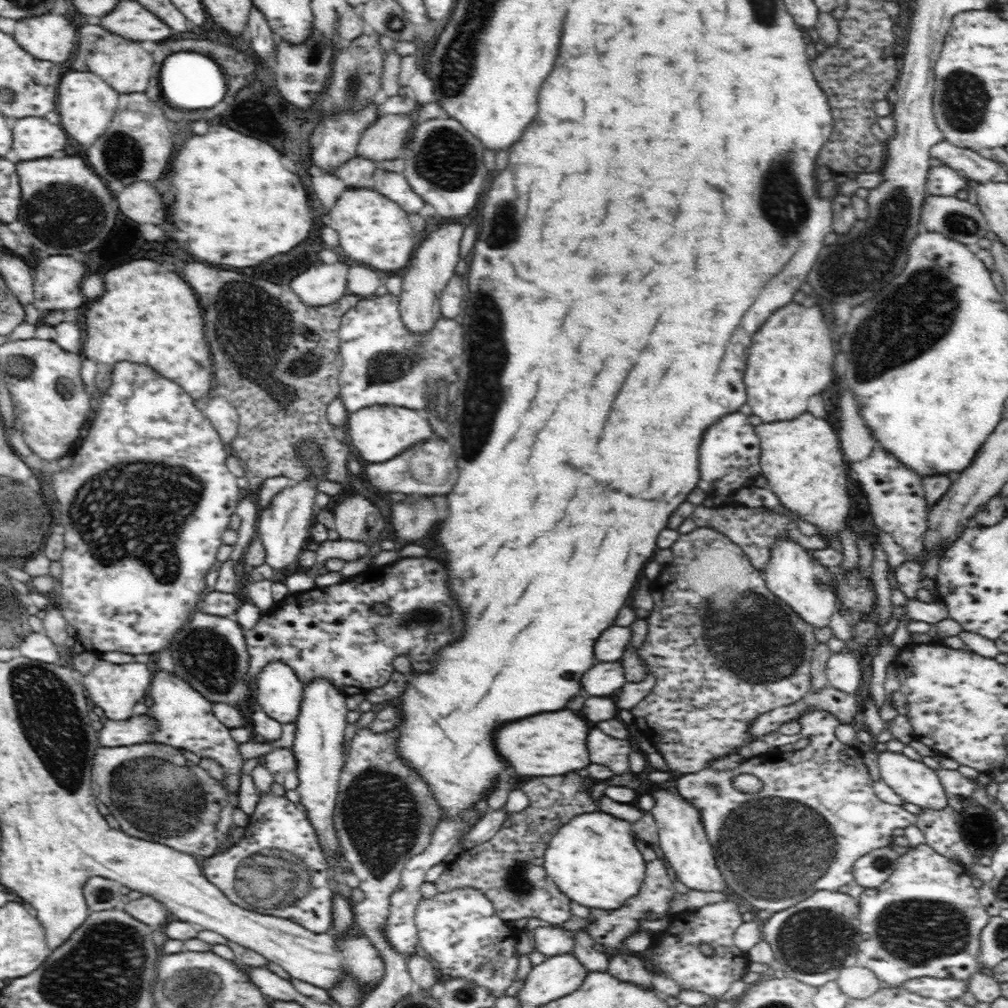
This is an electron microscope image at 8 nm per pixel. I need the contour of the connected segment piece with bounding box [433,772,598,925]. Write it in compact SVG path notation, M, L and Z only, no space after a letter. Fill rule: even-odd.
M570 772L570 776L532 778L522 786L530 804L522 812L510 815L510 828L500 828L490 840L465 849L459 858L445 864L445 870L433 882L437 892L466 885L482 889L496 907L498 915L522 924L529 918L539 918L550 925L570 920L571 900L557 888L544 868L545 850L556 832L576 814L598 812L598 802L588 794L584 780ZM570 808L570 810L566 810Z

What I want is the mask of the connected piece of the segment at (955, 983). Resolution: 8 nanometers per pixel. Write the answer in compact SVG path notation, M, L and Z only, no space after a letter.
M922 977L921 979L910 980L906 982L909 992L916 993L919 996L933 997L943 1002L962 1000L968 980L950 980L942 977Z

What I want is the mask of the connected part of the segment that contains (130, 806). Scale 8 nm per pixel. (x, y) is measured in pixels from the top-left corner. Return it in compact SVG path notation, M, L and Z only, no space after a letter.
M150 742L114 748L102 747L96 750L92 774L94 774L94 776L91 776L94 796L98 797L106 804L106 806L108 806L108 808L110 808L112 816L118 820L121 826L121 831L125 832L128 836L154 841L169 846L170 848L174 848L174 850L189 853L190 855L200 854L204 857L211 857L215 854L215 850L218 847L218 840L220 839L216 828L218 814L220 814L220 810L228 804L229 792L226 788L222 787L222 781L212 778L212 776L208 775L204 769L201 769L198 766L198 764L195 764L194 760L187 760L184 753L180 753L176 751L174 747L166 746L166 744Z

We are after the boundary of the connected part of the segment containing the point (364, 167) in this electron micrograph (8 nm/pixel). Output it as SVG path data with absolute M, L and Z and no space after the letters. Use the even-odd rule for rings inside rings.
M356 156L340 164L332 174L344 182L348 188L371 188L373 183L373 172L378 169L376 162L367 158Z

